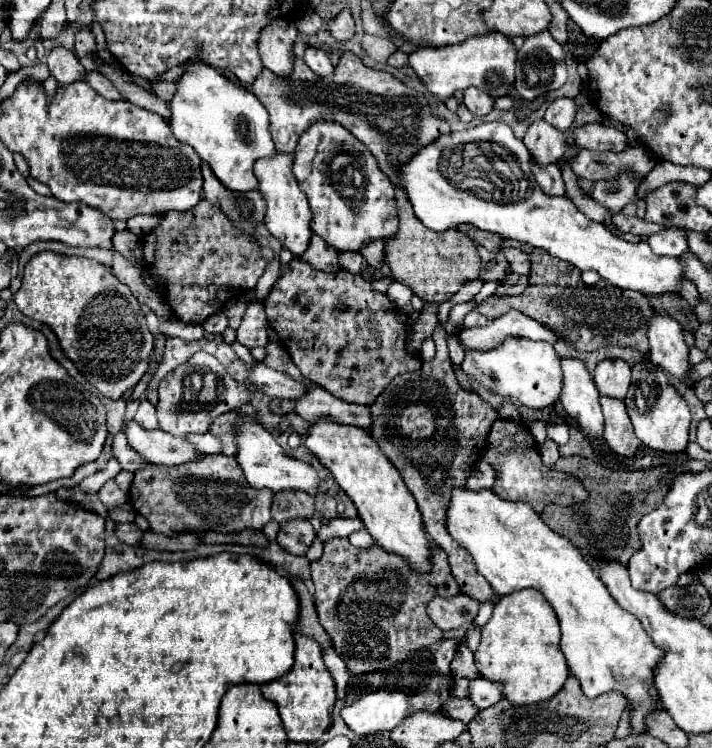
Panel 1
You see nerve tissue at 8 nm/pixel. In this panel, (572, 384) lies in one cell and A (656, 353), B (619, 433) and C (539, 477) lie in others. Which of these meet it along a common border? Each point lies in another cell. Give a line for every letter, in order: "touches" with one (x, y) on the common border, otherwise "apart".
A: apart
B: touches (603, 416)
C: apart

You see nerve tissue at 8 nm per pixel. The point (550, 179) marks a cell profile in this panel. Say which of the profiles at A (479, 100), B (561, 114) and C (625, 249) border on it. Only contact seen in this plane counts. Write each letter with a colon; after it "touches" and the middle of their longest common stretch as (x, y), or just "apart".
A: apart
B: apart
C: touches (539, 185)

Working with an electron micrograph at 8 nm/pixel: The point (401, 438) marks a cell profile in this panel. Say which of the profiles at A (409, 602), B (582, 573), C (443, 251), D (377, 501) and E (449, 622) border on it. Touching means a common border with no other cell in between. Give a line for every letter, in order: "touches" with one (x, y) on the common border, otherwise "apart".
A: touches (449, 564)
B: touches (463, 547)
C: touches (460, 289)
D: touches (403, 481)
E: touches (471, 595)

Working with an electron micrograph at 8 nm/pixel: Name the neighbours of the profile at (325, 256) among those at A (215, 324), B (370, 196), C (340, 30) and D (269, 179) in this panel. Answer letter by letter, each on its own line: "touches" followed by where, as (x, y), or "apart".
A: apart
B: touches (325, 241)
C: apart
D: touches (307, 244)

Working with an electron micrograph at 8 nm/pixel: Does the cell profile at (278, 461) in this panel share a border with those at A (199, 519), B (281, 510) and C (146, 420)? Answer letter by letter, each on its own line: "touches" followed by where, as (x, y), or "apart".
A: touches (247, 480)
B: touches (294, 489)
C: apart

